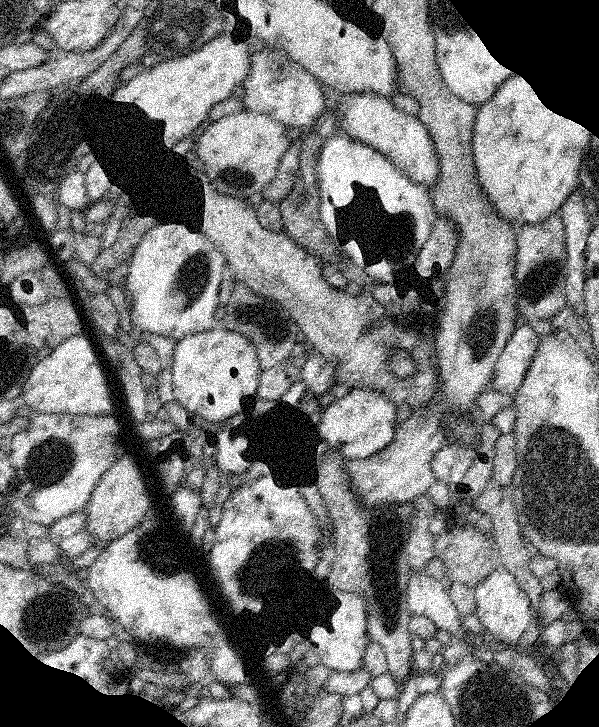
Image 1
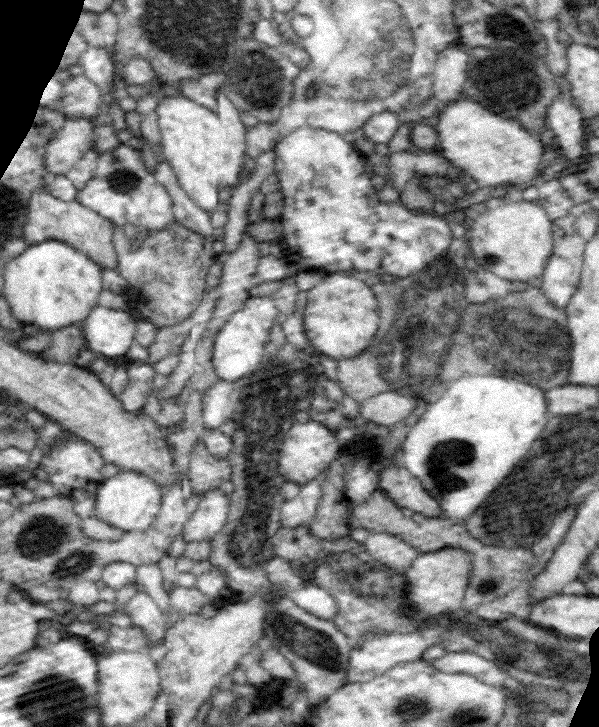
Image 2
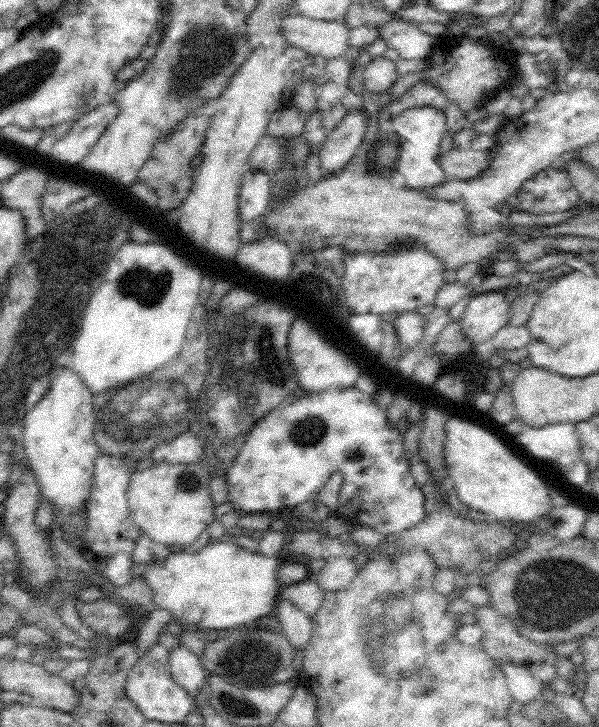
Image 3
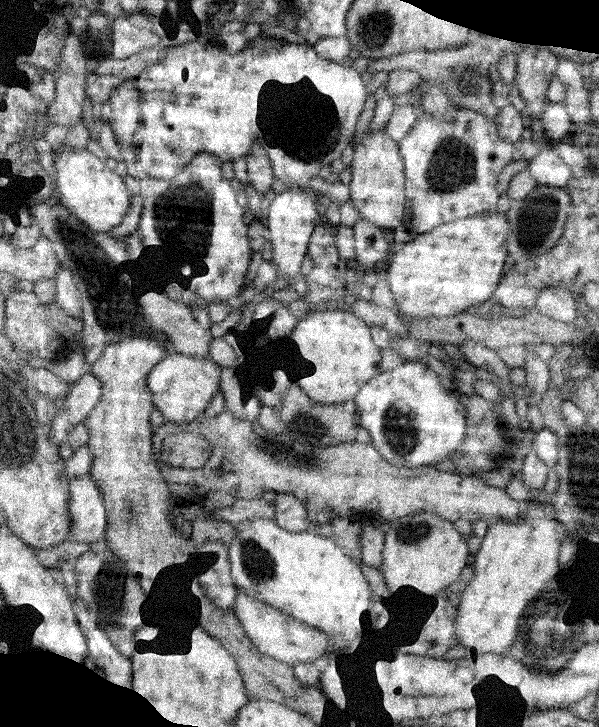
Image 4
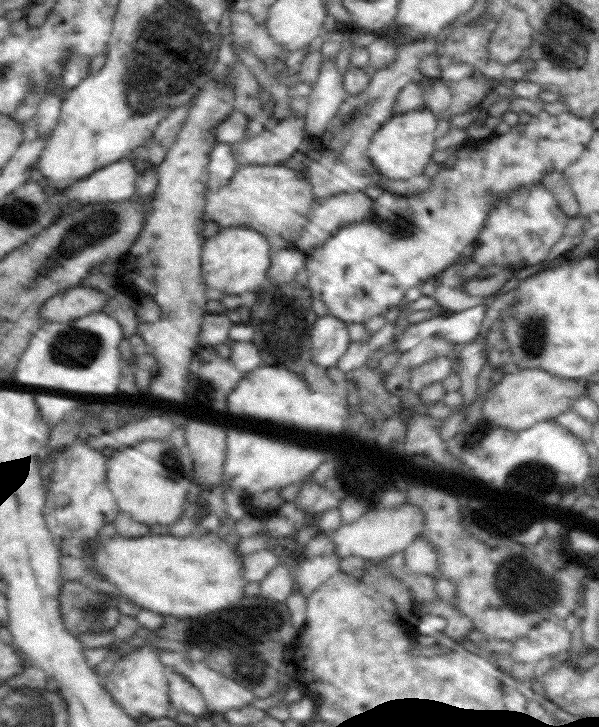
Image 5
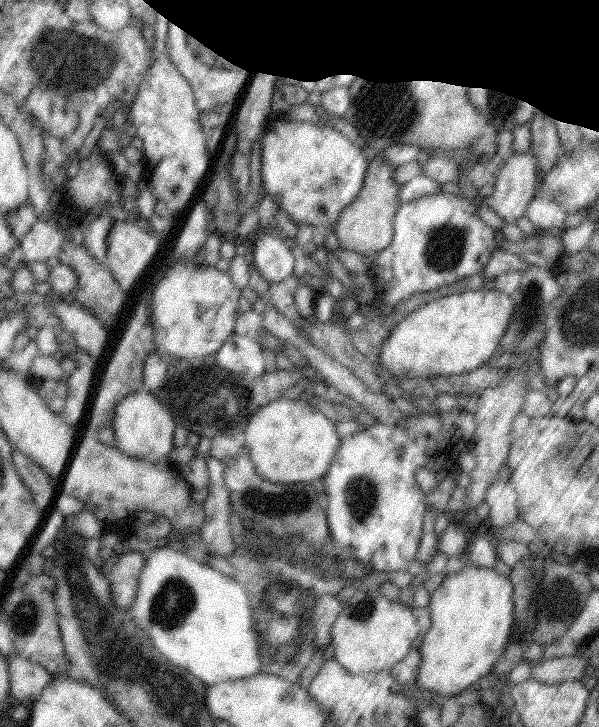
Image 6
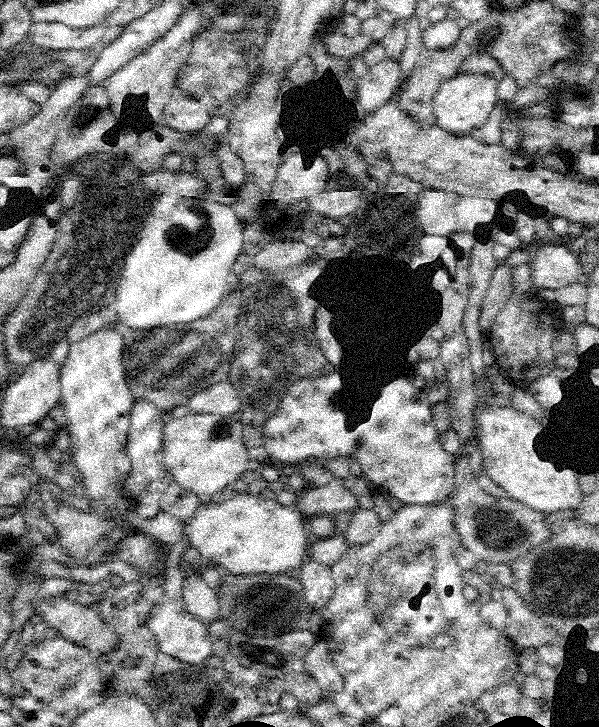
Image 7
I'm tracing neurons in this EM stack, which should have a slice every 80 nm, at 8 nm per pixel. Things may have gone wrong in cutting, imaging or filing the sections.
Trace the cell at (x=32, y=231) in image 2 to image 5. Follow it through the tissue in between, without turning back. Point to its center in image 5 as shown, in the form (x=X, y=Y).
(x=519, y=401)

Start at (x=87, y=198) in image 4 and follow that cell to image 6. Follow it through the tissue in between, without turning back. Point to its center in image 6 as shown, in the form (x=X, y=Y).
(x=136, y=260)

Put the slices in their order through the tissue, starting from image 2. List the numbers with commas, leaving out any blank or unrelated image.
2, 7, 3, 6, 5, 1, 4

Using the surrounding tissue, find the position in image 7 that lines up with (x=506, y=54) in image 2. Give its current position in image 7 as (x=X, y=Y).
(x=270, y=630)

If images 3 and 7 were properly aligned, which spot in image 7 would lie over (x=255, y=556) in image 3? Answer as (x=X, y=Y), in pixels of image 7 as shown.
(x=281, y=508)

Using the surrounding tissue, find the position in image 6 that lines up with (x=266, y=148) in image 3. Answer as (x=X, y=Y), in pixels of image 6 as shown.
(x=71, y=411)

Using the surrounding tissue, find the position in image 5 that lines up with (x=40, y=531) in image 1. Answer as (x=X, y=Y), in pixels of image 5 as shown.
(x=587, y=437)

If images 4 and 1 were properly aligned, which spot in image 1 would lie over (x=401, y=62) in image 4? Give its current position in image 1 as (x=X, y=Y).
(x=43, y=575)

